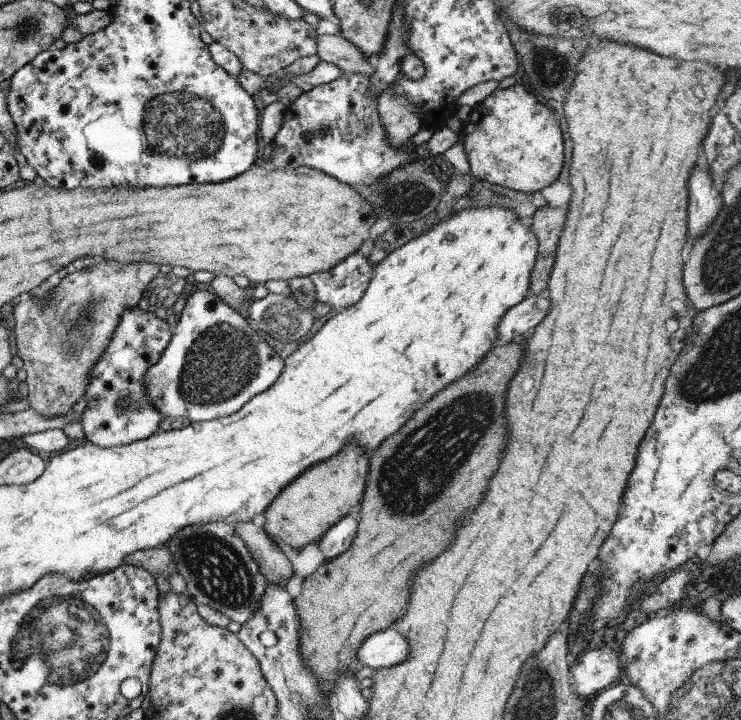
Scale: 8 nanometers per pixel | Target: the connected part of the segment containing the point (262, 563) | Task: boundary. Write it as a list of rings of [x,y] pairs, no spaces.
[[[252,521],[235,524],[235,534],[243,540],[249,556],[253,558],[261,575],[270,585],[284,587],[284,580],[293,576],[293,568],[285,554],[275,546],[262,527]]]

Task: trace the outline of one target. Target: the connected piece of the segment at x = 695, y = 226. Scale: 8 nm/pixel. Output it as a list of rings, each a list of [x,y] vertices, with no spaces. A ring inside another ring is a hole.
[[[693,166],[687,178],[687,230],[689,240],[707,230],[715,212],[721,210],[722,199],[719,187],[708,172]]]

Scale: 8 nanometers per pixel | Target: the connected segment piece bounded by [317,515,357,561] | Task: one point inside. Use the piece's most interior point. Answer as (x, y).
(339, 537)

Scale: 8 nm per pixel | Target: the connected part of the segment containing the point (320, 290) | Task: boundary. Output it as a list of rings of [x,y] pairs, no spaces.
[[[353,252],[327,272],[308,276],[315,290],[315,300],[330,308],[347,308],[354,305],[371,280],[372,267],[359,252]]]

